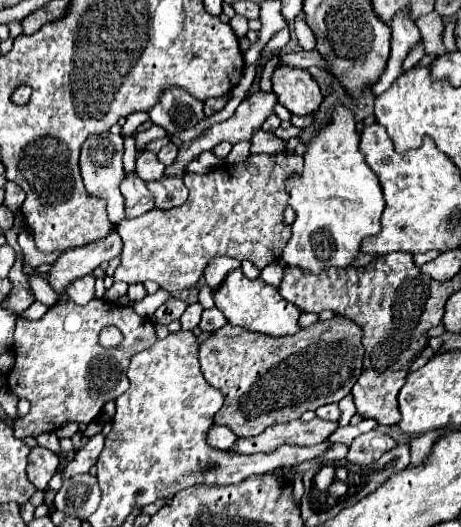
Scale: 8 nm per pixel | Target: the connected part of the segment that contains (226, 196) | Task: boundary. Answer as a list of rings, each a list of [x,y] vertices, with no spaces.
[[[253,154],[241,164],[207,174],[183,174],[183,182],[189,188],[185,204],[171,210],[153,208],[139,218],[117,224],[123,250],[113,280],[127,284],[153,280],[169,292],[179,292],[195,286],[205,266],[219,256],[237,258],[239,262],[249,260],[263,270],[281,256],[281,248],[291,238],[291,226],[283,224],[283,210],[289,198],[285,182],[301,174],[301,170],[303,156]]]

